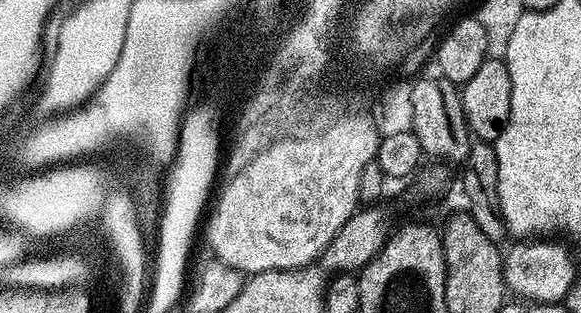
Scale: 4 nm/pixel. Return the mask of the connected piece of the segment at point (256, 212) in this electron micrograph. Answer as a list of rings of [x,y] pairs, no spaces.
[[[349,125],[347,129],[332,129],[323,141],[307,142],[307,144],[291,142],[291,144],[276,146],[271,154],[264,154],[263,157],[257,158],[252,166],[248,166],[248,170],[244,170],[244,174],[240,174],[240,178],[236,178],[236,182],[232,182],[232,190],[228,190],[228,194],[218,194],[215,199],[216,207],[213,208],[212,219],[208,222],[208,246],[216,253],[213,255],[219,261],[230,264],[230,268],[240,271],[245,276],[261,274],[267,270],[299,270],[313,265],[323,255],[325,248],[332,243],[334,236],[342,228],[342,224],[346,224],[346,220],[350,220],[356,213],[360,202],[362,172],[366,168],[366,164],[370,164],[375,159],[377,149],[376,134],[360,133],[355,130],[354,126]]]

